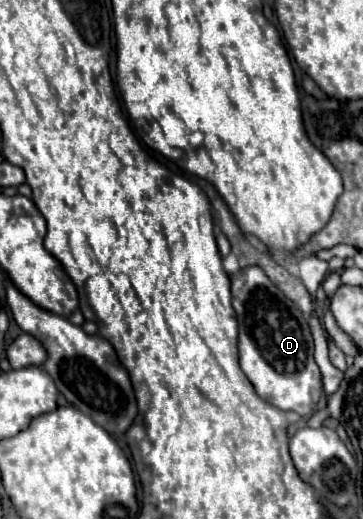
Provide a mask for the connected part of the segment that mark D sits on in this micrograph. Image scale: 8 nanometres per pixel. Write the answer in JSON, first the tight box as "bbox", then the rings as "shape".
{"bbox":[230,267,322,415],"shape":[[[260,267],[230,275],[232,307],[238,321],[238,361],[256,393],[280,411],[312,415],[322,397],[322,377],[314,361],[314,341],[302,311],[266,277]]]}

